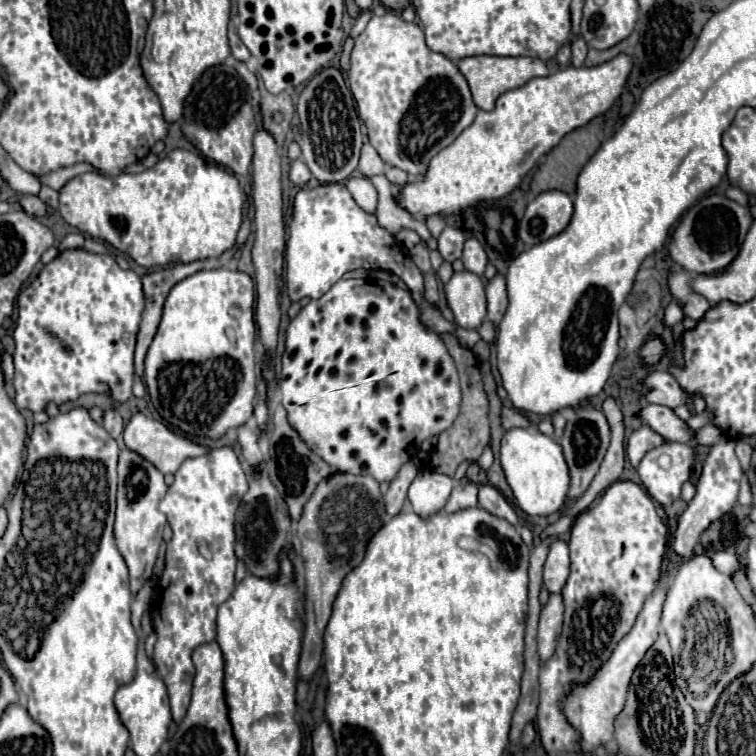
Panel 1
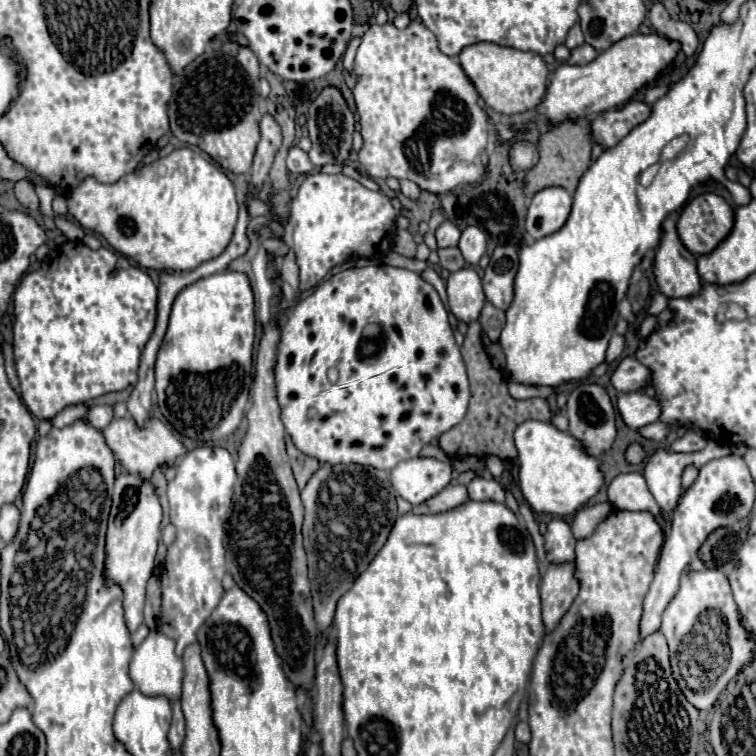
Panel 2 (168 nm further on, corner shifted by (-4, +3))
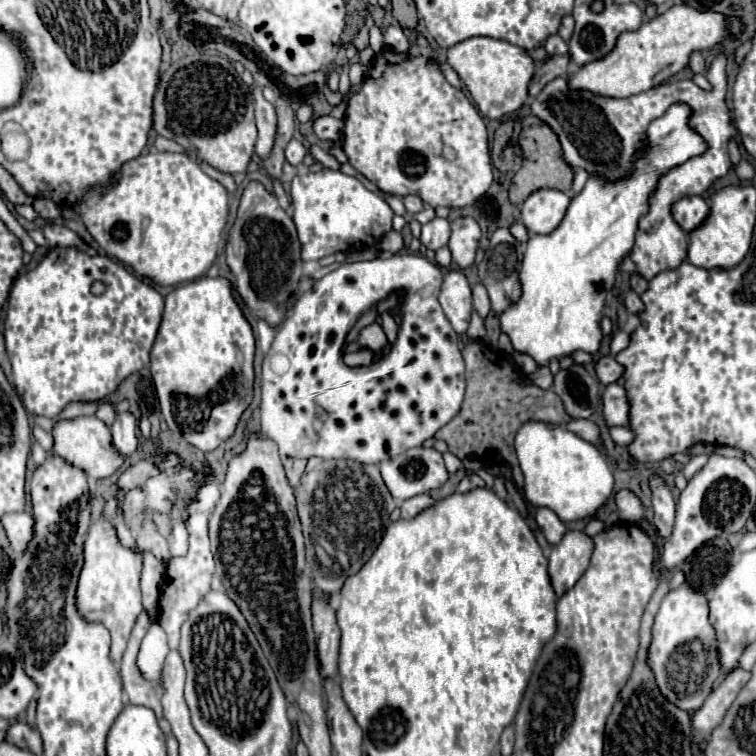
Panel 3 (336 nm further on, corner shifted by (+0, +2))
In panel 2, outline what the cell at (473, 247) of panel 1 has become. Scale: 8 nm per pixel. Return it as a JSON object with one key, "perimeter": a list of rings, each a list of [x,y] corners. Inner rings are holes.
{"perimeter":[[[468,226],[462,232],[458,248],[468,264],[478,264],[482,254],[486,252],[486,236],[478,226]]]}

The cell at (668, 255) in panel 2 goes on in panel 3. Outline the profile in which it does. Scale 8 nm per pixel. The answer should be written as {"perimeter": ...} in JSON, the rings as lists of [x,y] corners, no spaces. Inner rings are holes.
{"perimeter":[[[720,51],[710,69],[706,71],[706,79],[712,83],[712,91],[702,91],[700,87],[696,87],[690,79],[686,81],[674,81],[674,83],[662,83],[658,87],[652,87],[650,91],[644,91],[644,93],[638,93],[638,95],[632,95],[632,97],[626,97],[626,99],[610,99],[610,97],[596,97],[588,91],[570,91],[568,85],[566,85],[566,77],[558,77],[554,81],[550,81],[542,93],[530,103],[530,109],[536,117],[540,117],[544,123],[548,123],[560,137],[560,145],[562,145],[562,151],[564,151],[564,159],[576,169],[576,167],[582,167],[586,169],[588,173],[596,173],[596,175],[602,175],[610,181],[616,181],[624,175],[630,173],[632,169],[632,157],[634,157],[634,151],[638,147],[642,147],[642,139],[644,139],[644,131],[648,127],[648,123],[660,115],[666,113],[666,109],[676,103],[676,101],[684,101],[692,107],[692,117],[690,117],[690,125],[708,141],[708,151],[700,157],[692,157],[690,161],[686,161],[684,165],[672,169],[670,173],[666,173],[660,181],[658,181],[658,189],[656,193],[652,195],[650,199],[650,211],[646,217],[640,219],[640,229],[636,233],[636,243],[634,243],[634,249],[630,253],[630,259],[636,263],[638,267],[638,273],[650,281],[654,279],[660,271],[666,271],[666,269],[676,269],[682,261],[686,261],[688,257],[688,235],[678,227],[676,221],[672,221],[672,205],[676,201],[680,201],[682,197],[688,197],[688,195],[702,195],[716,179],[724,177],[727,170],[729,170],[732,164],[728,161],[728,139],[734,137],[736,133],[736,127],[730,123],[730,113],[728,113],[728,107],[726,107],[726,53]]]}

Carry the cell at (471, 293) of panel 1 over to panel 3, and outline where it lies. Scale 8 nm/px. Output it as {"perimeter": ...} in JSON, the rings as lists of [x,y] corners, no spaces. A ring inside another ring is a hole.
{"perimeter":[[[448,271],[440,289],[440,305],[456,333],[464,333],[472,313],[472,289],[462,271]]]}

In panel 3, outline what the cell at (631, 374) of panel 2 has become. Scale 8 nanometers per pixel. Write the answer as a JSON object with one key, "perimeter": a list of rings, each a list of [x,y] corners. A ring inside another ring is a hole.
{"perimeter":[[[602,357],[600,361],[596,361],[596,375],[600,379],[600,383],[606,387],[610,383],[616,383],[622,375],[624,375],[624,367],[612,357]]]}

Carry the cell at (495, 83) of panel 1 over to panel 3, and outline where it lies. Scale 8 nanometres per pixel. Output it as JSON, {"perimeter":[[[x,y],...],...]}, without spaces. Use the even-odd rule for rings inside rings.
{"perimeter":[[[470,37],[448,49],[448,63],[468,87],[484,117],[500,121],[504,115],[516,113],[526,105],[528,85],[534,77],[534,61],[524,49],[492,37]]]}

